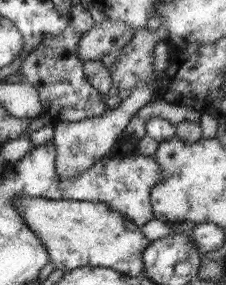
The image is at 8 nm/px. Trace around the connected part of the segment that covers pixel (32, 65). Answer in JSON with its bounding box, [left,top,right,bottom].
[18,25,109,124]

